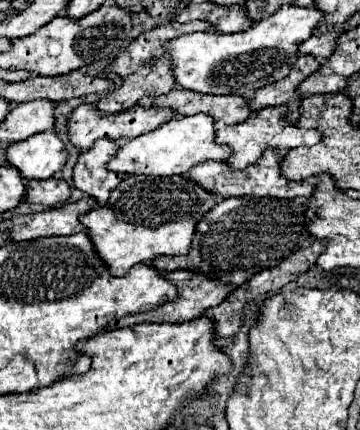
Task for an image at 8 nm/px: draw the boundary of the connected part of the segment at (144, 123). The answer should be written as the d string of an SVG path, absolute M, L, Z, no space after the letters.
M82 104L78 108L74 108L68 114L68 138L70 142L76 146L78 152L88 150L98 138L108 138L108 140L118 140L118 138L136 138L140 134L152 132L156 130L160 124L172 120L174 114L168 108L142 108L142 106L134 106L128 108L124 112L116 112L116 114L104 114L100 112L94 104Z

